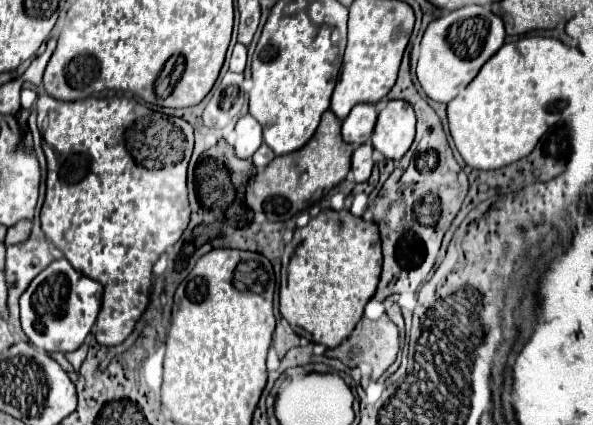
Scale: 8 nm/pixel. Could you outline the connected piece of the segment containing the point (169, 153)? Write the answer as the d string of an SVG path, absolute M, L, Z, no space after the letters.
M43 92L35 106L47 156L47 192L41 208L41 230L65 254L73 268L103 284L103 306L93 334L99 344L117 346L133 332L137 320L149 306L153 264L181 238L189 224L187 164L193 154L193 126L183 118L155 112L127 96L59 102Z

